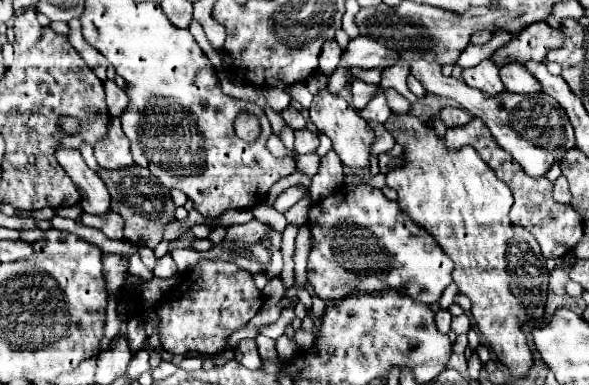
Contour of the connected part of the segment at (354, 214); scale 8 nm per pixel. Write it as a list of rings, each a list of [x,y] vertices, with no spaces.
[[[369,185],[343,187],[335,191],[331,197],[313,203],[309,209],[311,229],[311,255],[307,263],[307,279],[313,285],[313,293],[325,301],[337,301],[347,297],[353,291],[377,291],[377,289],[405,289],[415,301],[425,305],[433,305],[439,301],[443,289],[451,285],[453,277],[453,261],[437,241],[417,223],[413,223],[397,205],[397,201],[387,199],[379,189]]]

